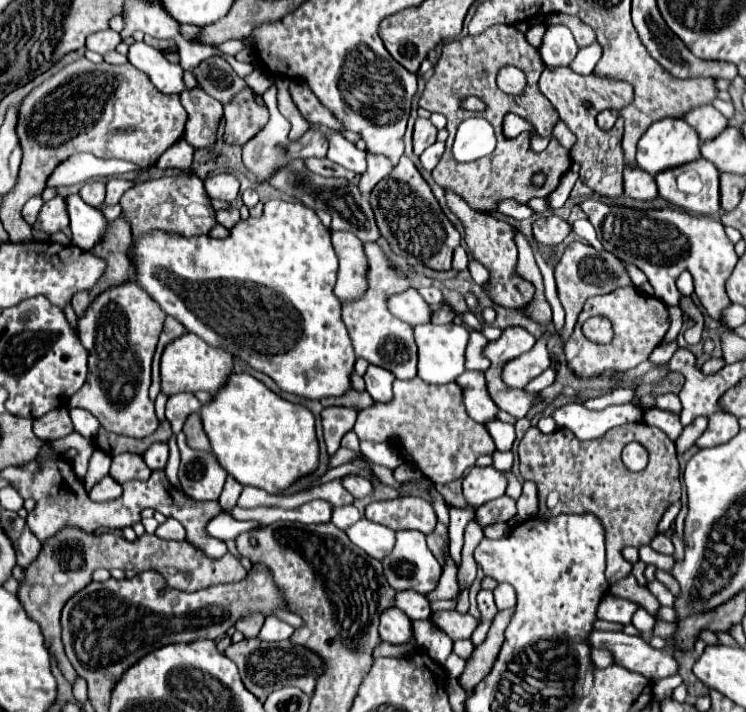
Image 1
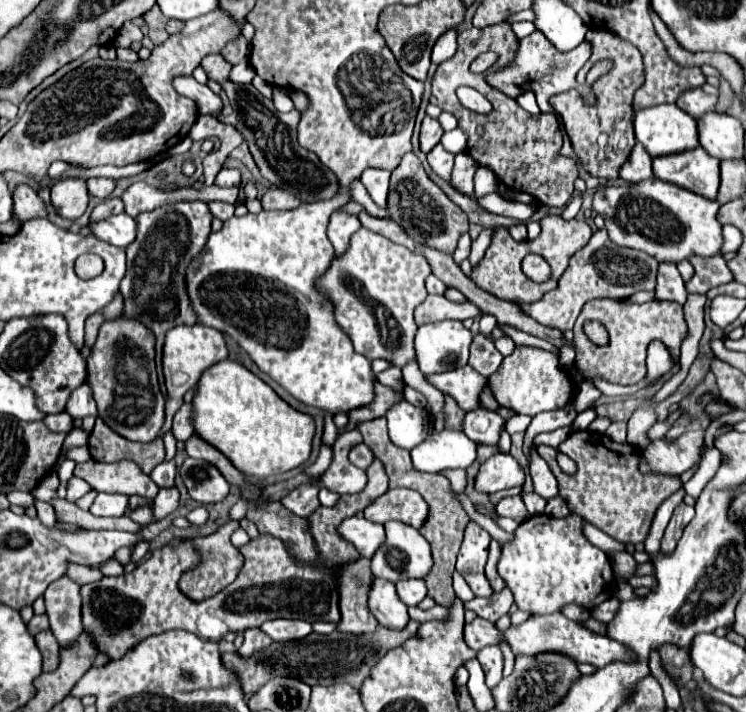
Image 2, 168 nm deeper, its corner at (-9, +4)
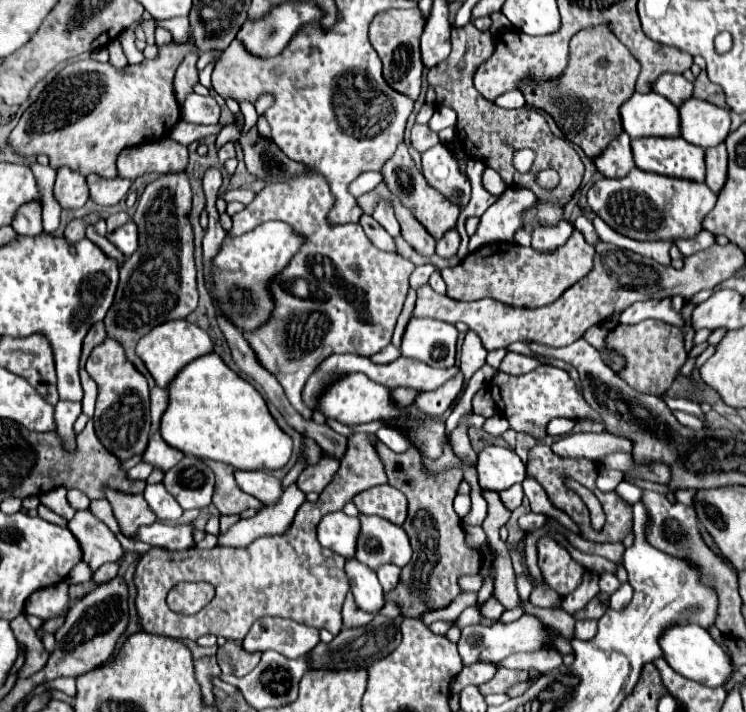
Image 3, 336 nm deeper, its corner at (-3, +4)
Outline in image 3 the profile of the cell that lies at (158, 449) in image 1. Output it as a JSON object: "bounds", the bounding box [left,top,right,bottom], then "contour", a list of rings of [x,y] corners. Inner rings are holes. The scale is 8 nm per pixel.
{"bounds":[144,483,182,521],"contour":[[[162,483],[146,485],[144,499],[158,521],[176,521],[182,515],[180,505],[176,505],[176,499],[164,489]]]}

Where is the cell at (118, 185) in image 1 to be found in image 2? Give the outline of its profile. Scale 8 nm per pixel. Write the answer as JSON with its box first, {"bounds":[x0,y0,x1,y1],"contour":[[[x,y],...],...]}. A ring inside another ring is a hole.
{"bounds":[90,197,124,221],"contour":[[[108,197],[104,199],[102,203],[98,203],[90,215],[90,221],[100,221],[100,219],[106,219],[110,215],[118,215],[124,211],[124,203],[120,197]]]}

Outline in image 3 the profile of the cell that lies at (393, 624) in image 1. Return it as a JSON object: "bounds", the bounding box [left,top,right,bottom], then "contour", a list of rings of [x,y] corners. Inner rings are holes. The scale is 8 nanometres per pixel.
{"bounds":[344,559,384,613],"contour":[[[346,559],[344,571],[350,579],[350,591],[356,599],[356,605],[360,605],[364,611],[378,613],[384,607],[384,591],[380,589],[376,573],[358,559]]]}

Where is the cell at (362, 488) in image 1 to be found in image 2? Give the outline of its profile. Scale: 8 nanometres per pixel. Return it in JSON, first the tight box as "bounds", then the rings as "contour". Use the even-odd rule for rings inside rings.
{"bounds":[322,429,368,495],"contour":[[[358,429],[338,435],[338,439],[334,441],[334,461],[322,475],[322,485],[326,489],[340,495],[348,495],[360,493],[366,487],[368,483],[366,471],[348,463],[348,452],[358,443],[362,443],[362,435],[358,433]]]}

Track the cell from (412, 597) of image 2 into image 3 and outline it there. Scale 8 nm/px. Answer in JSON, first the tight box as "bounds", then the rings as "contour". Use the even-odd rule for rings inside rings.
{"bounds":[376,563,400,591],"contour":[[[388,563],[388,565],[380,565],[376,571],[380,585],[384,591],[392,591],[396,587],[396,581],[400,581],[400,567]]]}

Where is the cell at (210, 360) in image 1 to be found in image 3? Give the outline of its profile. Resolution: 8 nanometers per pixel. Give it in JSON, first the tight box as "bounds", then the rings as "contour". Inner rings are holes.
{"bounds":[136,319,214,387],"contour":[[[174,319],[174,321],[162,323],[162,325],[156,325],[156,329],[146,333],[136,345],[136,355],[144,361],[146,369],[154,377],[156,385],[158,387],[168,387],[168,381],[172,381],[172,379],[168,379],[168,371],[172,371],[174,373],[172,377],[176,377],[176,373],[184,365],[188,365],[190,361],[194,361],[202,355],[208,355],[212,351],[212,347],[214,347],[212,339],[198,325],[194,325],[186,319]],[[170,365],[172,365],[172,369],[170,369]]]}

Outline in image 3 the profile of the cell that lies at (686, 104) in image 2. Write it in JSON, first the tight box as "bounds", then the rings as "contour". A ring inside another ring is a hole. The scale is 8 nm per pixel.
{"bounds":[652,73,692,107],"contour":[[[662,73],[658,81],[652,85],[652,91],[658,91],[660,95],[664,95],[668,101],[672,101],[678,107],[692,97],[692,83],[686,81],[682,75]]]}

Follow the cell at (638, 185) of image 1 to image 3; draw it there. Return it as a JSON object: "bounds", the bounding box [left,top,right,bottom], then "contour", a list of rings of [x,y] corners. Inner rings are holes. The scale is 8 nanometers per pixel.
{"bounds":[592,131,634,177],"contour":[[[622,131],[618,137],[614,137],[610,145],[592,159],[592,163],[604,177],[624,177],[624,173],[634,167],[628,133]]]}

